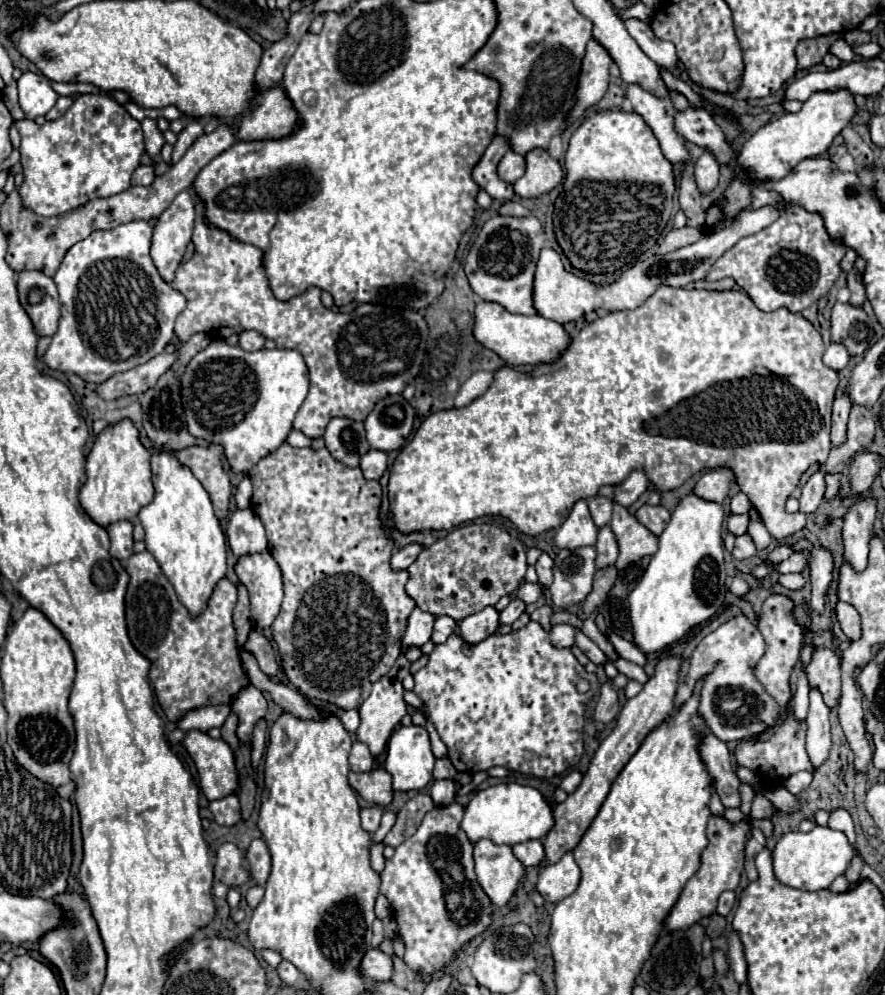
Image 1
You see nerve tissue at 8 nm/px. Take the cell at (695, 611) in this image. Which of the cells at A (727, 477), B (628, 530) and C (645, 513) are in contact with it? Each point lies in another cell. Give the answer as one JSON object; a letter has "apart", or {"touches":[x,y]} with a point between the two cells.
{"A":{"touches":[706,498]},"B":{"touches":[657,547]},"C":{"touches":[666,525]}}

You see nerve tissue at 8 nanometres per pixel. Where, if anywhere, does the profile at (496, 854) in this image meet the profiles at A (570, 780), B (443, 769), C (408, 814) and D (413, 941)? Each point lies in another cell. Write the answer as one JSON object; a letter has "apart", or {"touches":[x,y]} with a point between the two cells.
{"A":"apart","B":"apart","C":"apart","D":{"touches":[478,881]}}

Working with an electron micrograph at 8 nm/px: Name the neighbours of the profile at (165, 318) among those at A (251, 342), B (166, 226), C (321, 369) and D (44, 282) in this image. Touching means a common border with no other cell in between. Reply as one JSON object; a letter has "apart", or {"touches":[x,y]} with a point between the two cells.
{"A":"apart","B":{"touches":[152,259]},"C":{"touches":[182,310]},"D":{"touches":[59,304]}}

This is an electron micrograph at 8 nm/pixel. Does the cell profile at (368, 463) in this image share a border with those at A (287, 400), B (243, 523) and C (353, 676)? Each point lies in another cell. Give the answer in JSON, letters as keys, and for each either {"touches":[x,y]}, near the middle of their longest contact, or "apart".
{"A":"apart","B":"apart","C":{"touches":[364,476]}}

